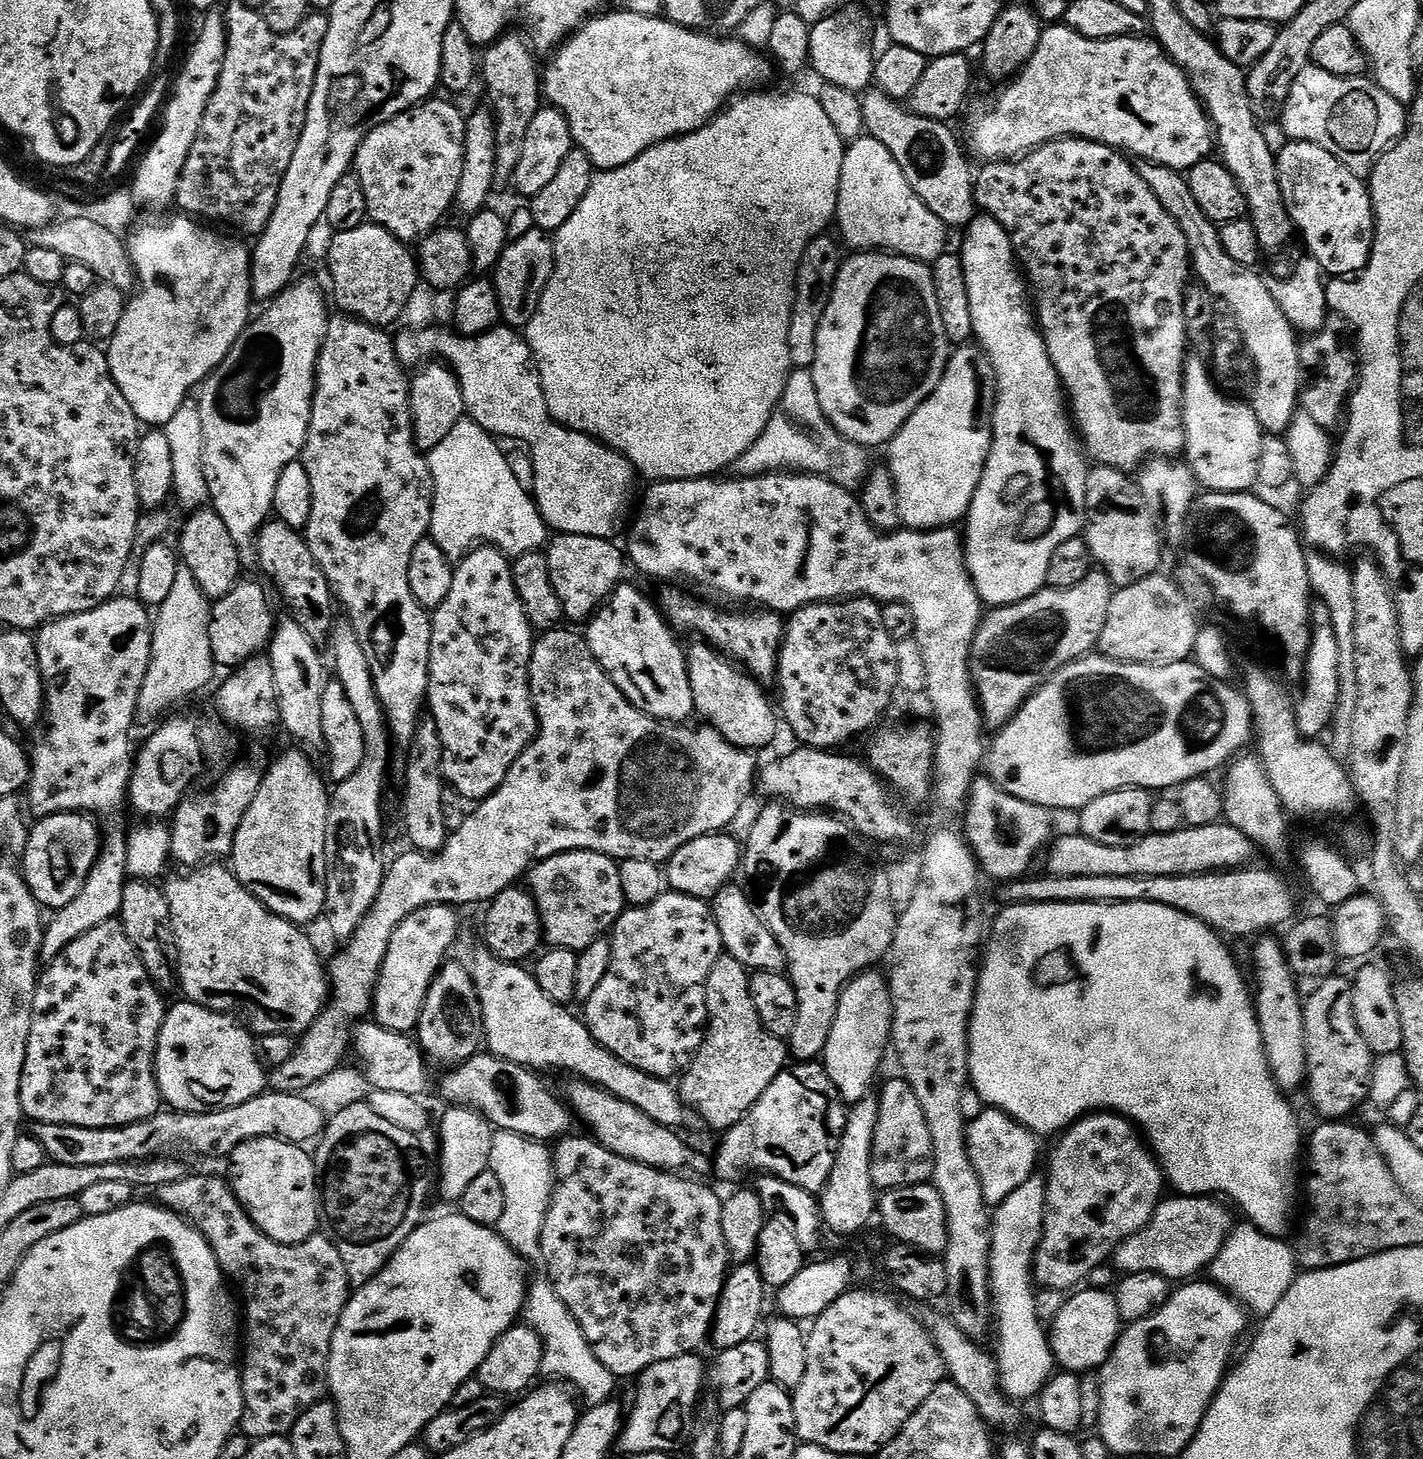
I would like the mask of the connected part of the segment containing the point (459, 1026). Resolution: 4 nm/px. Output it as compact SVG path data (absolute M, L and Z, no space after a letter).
M449 959L432 979L420 1011L420 1020L416 1023L414 1036L420 1050L433 1065L465 1064L470 1057L481 1051L483 1030L484 1019L480 1017L480 999L472 981L469 965Z

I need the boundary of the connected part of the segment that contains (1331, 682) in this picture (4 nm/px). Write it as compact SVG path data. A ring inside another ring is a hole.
M1321 602L1312 605L1312 641L1308 651L1308 659L1305 660L1302 669L1304 675L1304 693L1300 700L1295 701L1296 728L1302 736L1320 738L1329 731L1335 718L1335 710L1339 702L1339 654L1338 639L1334 634L1334 626L1331 625L1330 612Z

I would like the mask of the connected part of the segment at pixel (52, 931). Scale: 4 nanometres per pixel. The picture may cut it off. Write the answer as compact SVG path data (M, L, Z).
M112 824L102 832L102 851L96 860L96 865L86 878L86 886L80 891L80 896L74 898L67 908L61 908L55 913L52 921L48 920L40 948L41 961L47 962L58 958L74 938L82 938L86 930L94 930L94 926L102 926L102 922L115 920L120 915L122 906L122 890L129 882L126 854L128 853L128 832L120 824Z

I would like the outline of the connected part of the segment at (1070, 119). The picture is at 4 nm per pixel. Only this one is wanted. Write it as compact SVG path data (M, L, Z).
M1056 22L1045 27L1041 31L1040 41L1030 58L1030 62L1026 62L1026 66L1001 87L1005 88L997 94L996 100L990 101L989 104L980 104L973 110L972 117L968 120L969 145L967 144L967 147L973 153L976 151L981 156L981 161L995 162L998 160L1014 160L1025 156L1027 152L1033 152L1035 148L1042 147L1046 142L1061 140L1063 136L1076 136L1079 140L1093 140L1099 144L1105 144L1106 147L1115 148L1117 152L1127 154L1136 160L1149 160L1155 164L1172 168L1175 172L1187 173L1189 168L1213 155L1214 133L1212 122L1208 119L1204 105L1196 97L1196 91L1193 90L1188 75L1168 57L1167 52L1156 43L1155 39L1143 40L1144 38L1143 35L1137 34L1134 36L1119 36L1113 40L1091 40L1090 38L1082 38L1082 34L1070 30L1067 24L1063 22Z

